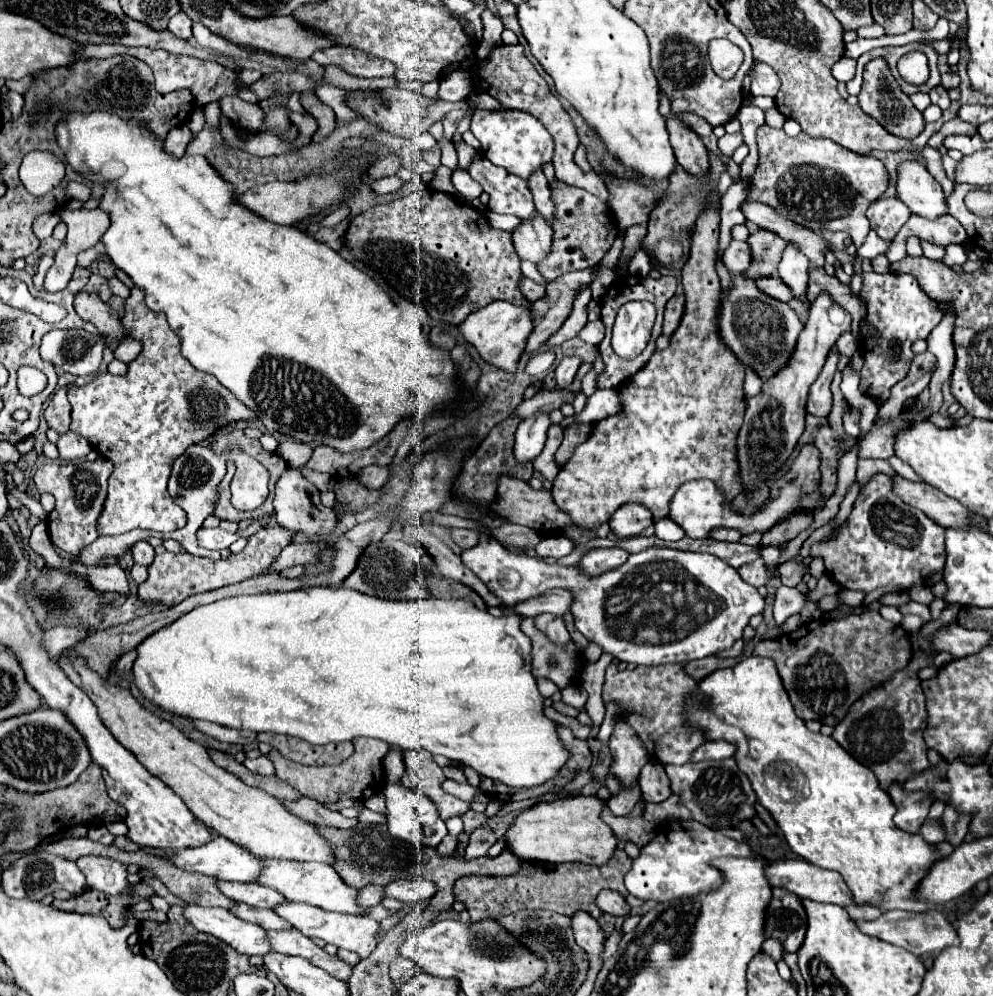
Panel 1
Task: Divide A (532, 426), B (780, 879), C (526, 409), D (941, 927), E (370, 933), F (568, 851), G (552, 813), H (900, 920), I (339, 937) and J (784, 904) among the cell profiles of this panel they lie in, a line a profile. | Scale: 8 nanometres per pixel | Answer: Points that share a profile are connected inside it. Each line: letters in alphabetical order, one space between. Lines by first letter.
A
B
C
D H
E I
F G
J

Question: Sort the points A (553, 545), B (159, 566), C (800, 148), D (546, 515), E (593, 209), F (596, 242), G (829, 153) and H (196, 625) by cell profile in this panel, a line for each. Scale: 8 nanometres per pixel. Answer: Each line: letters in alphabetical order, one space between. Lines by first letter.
A
B
C G
D
E F
H

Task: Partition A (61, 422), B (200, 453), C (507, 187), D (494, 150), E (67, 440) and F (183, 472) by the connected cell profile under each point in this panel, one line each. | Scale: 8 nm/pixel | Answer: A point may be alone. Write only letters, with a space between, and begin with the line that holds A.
A
B F
C
D
E

